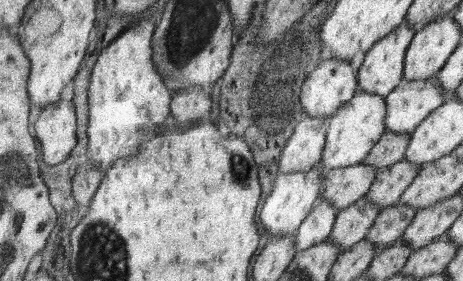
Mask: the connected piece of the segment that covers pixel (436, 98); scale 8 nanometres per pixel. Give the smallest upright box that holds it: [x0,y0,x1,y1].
[386,75,447,133]

